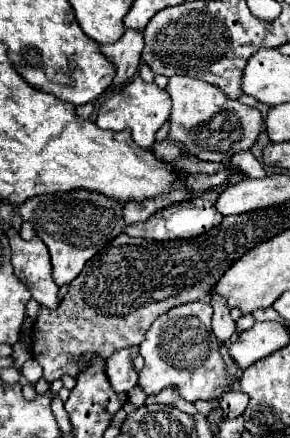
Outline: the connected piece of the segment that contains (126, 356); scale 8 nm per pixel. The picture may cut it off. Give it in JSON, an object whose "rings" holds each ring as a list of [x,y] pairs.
{"rings":[[[139,348],[115,350],[105,362],[105,374],[115,392],[129,392],[135,386],[135,368],[133,356]]]}

